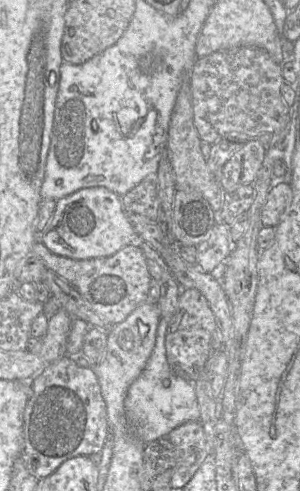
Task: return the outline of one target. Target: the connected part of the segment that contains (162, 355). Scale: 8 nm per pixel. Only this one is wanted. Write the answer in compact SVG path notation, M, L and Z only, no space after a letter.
M160 319L153 352L142 373L129 386L125 398L125 411L128 423L137 438L145 445L161 437L166 437L176 427L188 421L199 420L200 417L194 384L175 375L167 361L165 340L170 321L171 319Z

